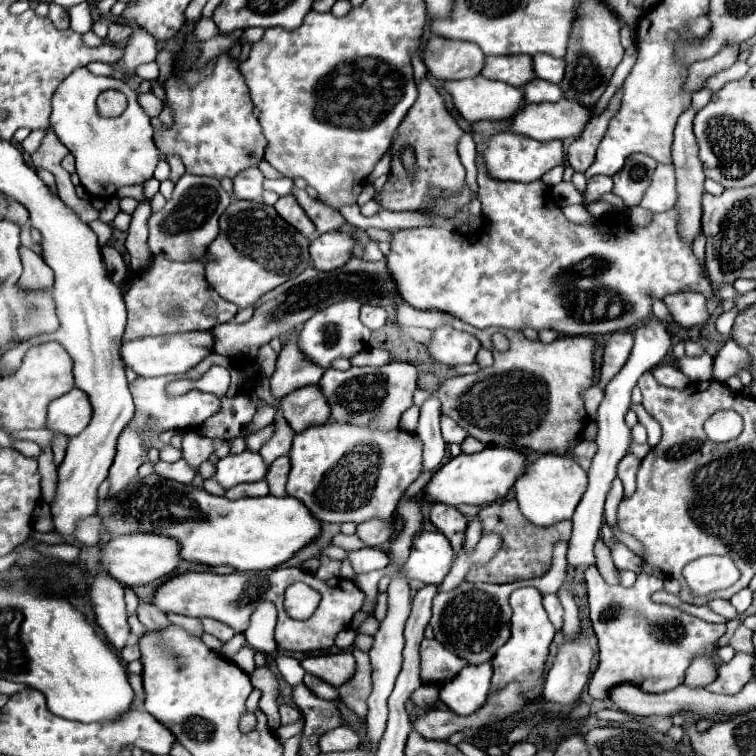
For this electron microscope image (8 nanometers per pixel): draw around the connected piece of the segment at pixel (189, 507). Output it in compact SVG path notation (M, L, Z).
M146 476L144 480L136 478L122 496L100 500L98 514L102 518L102 528L110 528L114 536L122 532L166 532L166 536L174 536L182 544L182 560L202 562L208 566L228 564L240 572L248 570L268 570L290 560L298 550L314 542L322 532L322 522L310 514L310 510L292 496L276 498L240 498L236 502L226 500L224 496L212 496L206 490L194 488L190 484L178 484L172 480L162 480L160 476Z

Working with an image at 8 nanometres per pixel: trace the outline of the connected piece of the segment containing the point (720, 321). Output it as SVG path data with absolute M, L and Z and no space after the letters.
M732 309L730 311L727 311L725 314L726 316L719 316L715 323L717 331L719 331L719 333L721 334L728 336L732 331L732 326L736 318L736 316L731 315L731 311Z

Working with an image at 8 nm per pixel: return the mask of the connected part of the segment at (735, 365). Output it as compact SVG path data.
M728 338L718 356L714 358L714 378L724 382L726 378L734 376L738 368L748 370L748 364L750 364L750 354L744 348L740 348L732 338Z

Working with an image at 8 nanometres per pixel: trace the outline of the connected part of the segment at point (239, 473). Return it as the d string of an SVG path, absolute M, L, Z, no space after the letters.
M244 450L242 454L228 454L216 464L216 480L224 490L234 488L242 482L258 482L264 480L268 472L266 462L258 452Z

